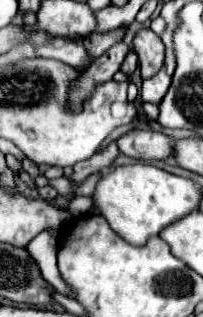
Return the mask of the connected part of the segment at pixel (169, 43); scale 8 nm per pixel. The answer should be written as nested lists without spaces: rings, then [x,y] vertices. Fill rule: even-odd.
[[[167,28],[167,30],[161,34],[161,40],[163,40],[163,44],[165,44],[165,48],[167,48],[165,64],[163,64],[163,68],[161,68],[159,74],[155,74],[155,76],[149,78],[149,80],[143,80],[143,86],[141,86],[141,98],[143,98],[143,102],[151,102],[151,104],[161,104],[165,92],[169,90],[173,72],[175,72],[173,30]]]

